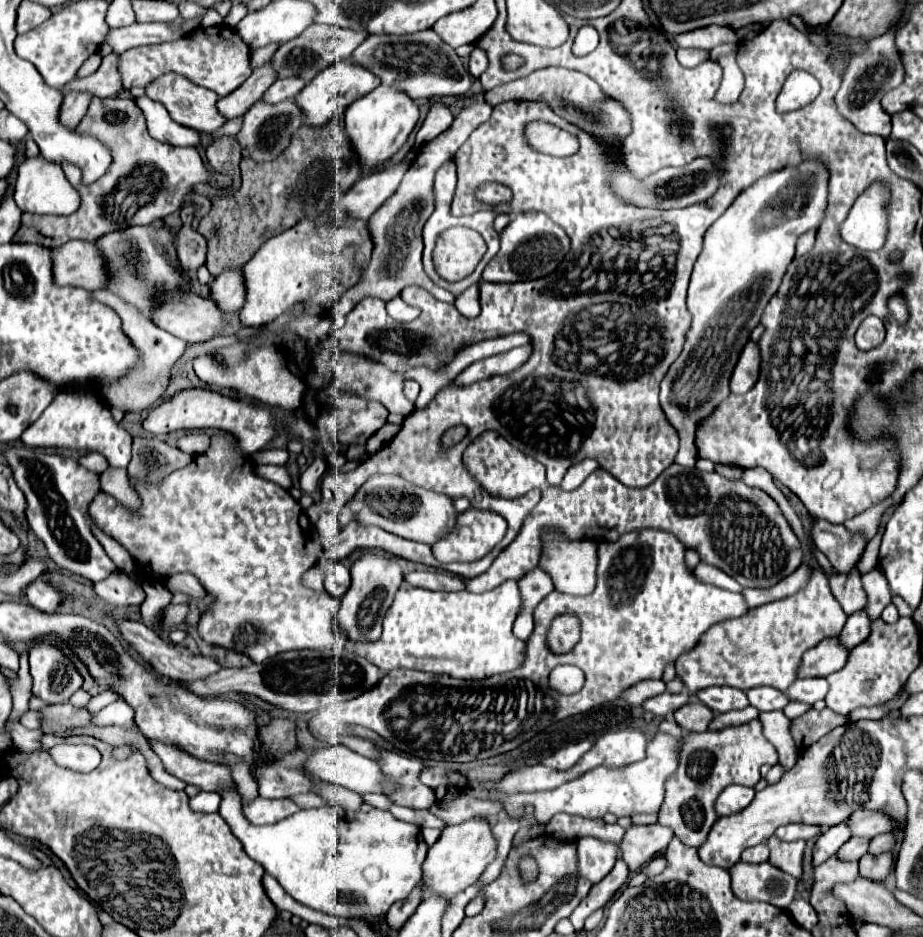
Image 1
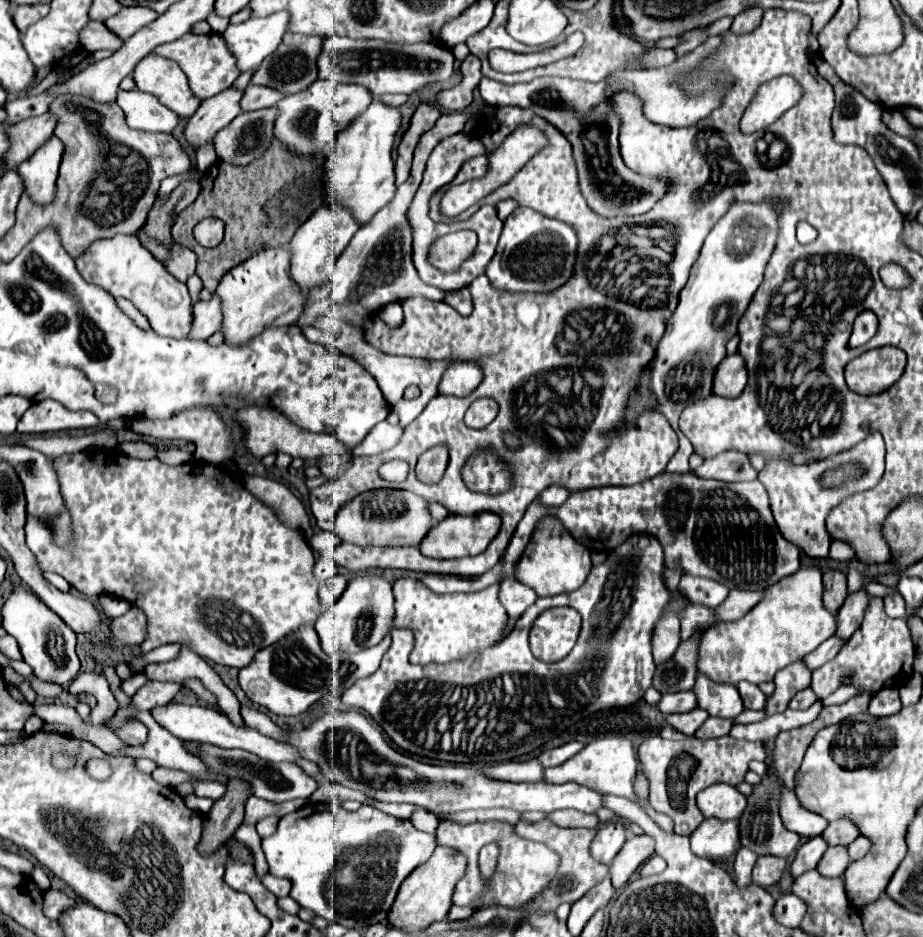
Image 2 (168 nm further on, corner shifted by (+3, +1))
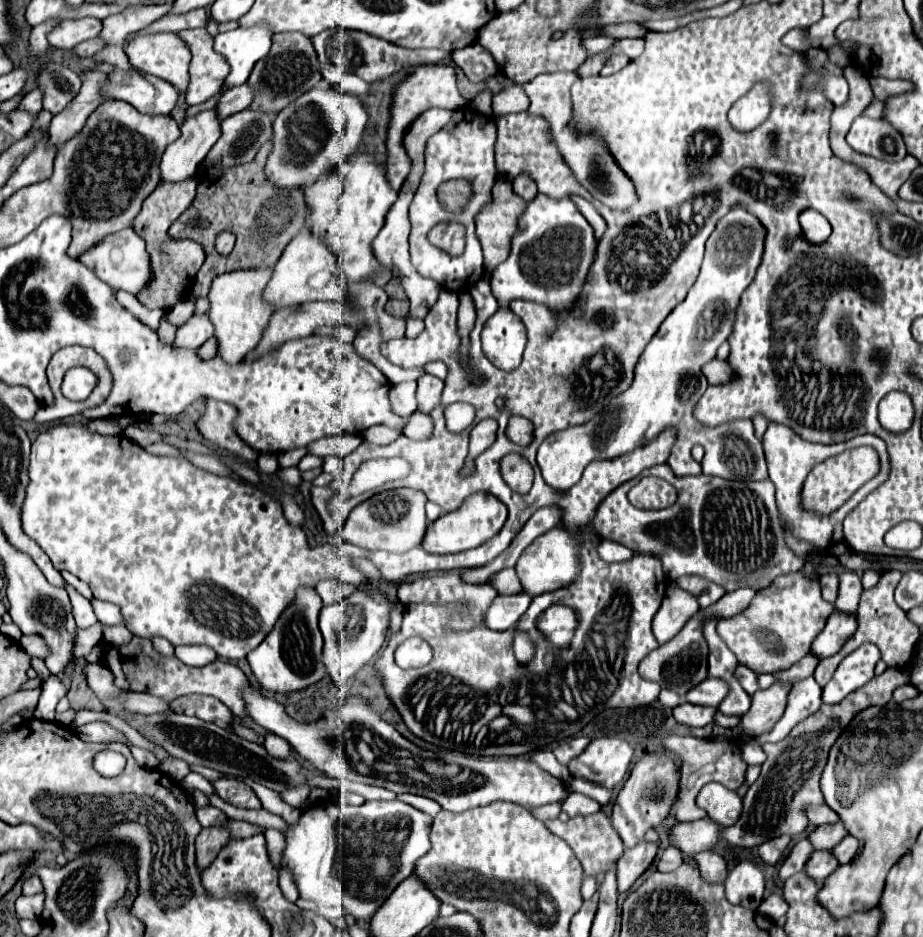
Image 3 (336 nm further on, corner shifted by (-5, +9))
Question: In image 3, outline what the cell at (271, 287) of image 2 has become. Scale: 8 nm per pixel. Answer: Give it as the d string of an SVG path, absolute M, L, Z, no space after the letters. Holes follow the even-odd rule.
M258 267L258 269L240 269L232 273L218 275L212 281L210 289L210 319L214 323L214 335L220 343L220 357L228 363L236 363L244 359L262 339L264 329L268 327L270 317L276 313L268 301L264 301L264 289L272 277L272 267Z

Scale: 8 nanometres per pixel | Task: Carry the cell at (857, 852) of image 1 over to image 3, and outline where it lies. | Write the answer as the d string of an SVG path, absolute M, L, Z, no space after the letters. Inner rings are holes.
M826 849L826 851L814 851L812 859L808 861L806 871L808 871L808 875L812 875L812 879L826 881L828 875L832 875L838 865L840 863L838 863L838 859L834 857L834 853L830 849Z

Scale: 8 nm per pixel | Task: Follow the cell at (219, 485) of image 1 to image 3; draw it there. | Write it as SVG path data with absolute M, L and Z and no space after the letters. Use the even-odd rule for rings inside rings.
M58 425L58 427L50 429L50 431L46 431L46 433L40 433L38 439L32 443L32 455L30 455L30 469L28 469L28 473L30 473L30 485L28 485L26 501L24 501L24 507L22 507L22 529L24 529L24 533L28 533L28 535L44 549L44 553L50 557L50 561L54 563L54 567L56 567L58 571L70 571L72 575L76 575L78 579L82 579L84 583L88 583L96 599L100 599L100 601L110 601L110 603L120 605L122 615L124 615L124 619L126 619L126 627L128 627L134 635L138 635L138 637L150 639L150 637L156 637L156 635L158 635L158 637L168 639L172 645L208 645L210 649L214 649L214 651L218 653L218 657L224 657L224 659L244 659L252 649L256 649L256 647L266 639L266 635L268 635L268 633L272 631L272 627L276 625L278 617L280 617L280 615L284 613L284 609L288 609L288 607L292 605L292 601L296 599L298 589L302 589L302 587L316 587L316 585L318 585L320 581L324 581L324 579L332 579L332 577L342 579L346 573L352 573L352 569L346 571L346 563L342 561L342 555L340 555L340 553L334 555L334 547L332 547L332 545L330 545L330 547L312 549L312 547L308 545L308 539L306 539L304 531L302 531L300 527L296 527L296 525L290 525L290 523L284 519L280 503L274 501L268 493L260 491L260 489L254 487L254 485L238 483L238 481L234 481L234 479L230 479L230 477L218 477L218 475L214 475L214 473L208 473L208 471L204 471L204 469L198 469L196 465L192 465L192 463L190 463L188 459L184 459L184 457L160 457L160 455L152 455L152 453L144 451L144 449L142 449L140 445L136 445L136 443L134 443L134 447L132 447L132 441L126 439L124 435L106 437L106 435L90 433L90 431L84 429L82 425Z

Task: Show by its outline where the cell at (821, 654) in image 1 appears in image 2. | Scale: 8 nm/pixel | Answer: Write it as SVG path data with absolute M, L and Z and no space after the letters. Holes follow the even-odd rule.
M796 661L788 667L784 667L780 673L774 677L776 689L768 697L768 707L764 707L766 715L782 713L788 707L788 701L800 691L810 685L810 671L804 667L802 661Z

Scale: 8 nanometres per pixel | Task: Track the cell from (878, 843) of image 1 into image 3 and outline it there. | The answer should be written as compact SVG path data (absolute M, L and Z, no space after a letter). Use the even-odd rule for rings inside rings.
M848 835L848 837L844 837L832 851L834 851L834 855L838 857L840 863L850 863L850 861L856 857L858 849L860 849L860 841L854 839L852 835Z

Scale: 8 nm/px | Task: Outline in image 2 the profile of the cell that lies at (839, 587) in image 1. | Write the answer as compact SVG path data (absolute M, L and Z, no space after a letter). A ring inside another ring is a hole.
M826 571L824 573L824 607L836 613L846 599L846 575L842 571Z

